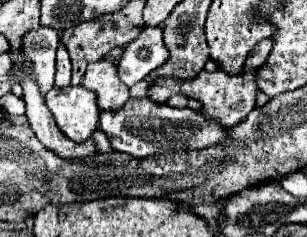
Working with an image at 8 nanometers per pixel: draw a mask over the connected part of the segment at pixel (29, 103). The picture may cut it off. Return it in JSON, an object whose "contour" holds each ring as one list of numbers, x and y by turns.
{"contour":[[32,73,22,75,20,85,24,89,24,101,26,101,26,117,30,121,32,131,36,137,58,155,64,155,66,159,82,159,96,153,96,147,92,139,86,139,84,143,72,143,58,127,56,121,52,121,52,111,48,111,44,97,40,93,40,87]]}

